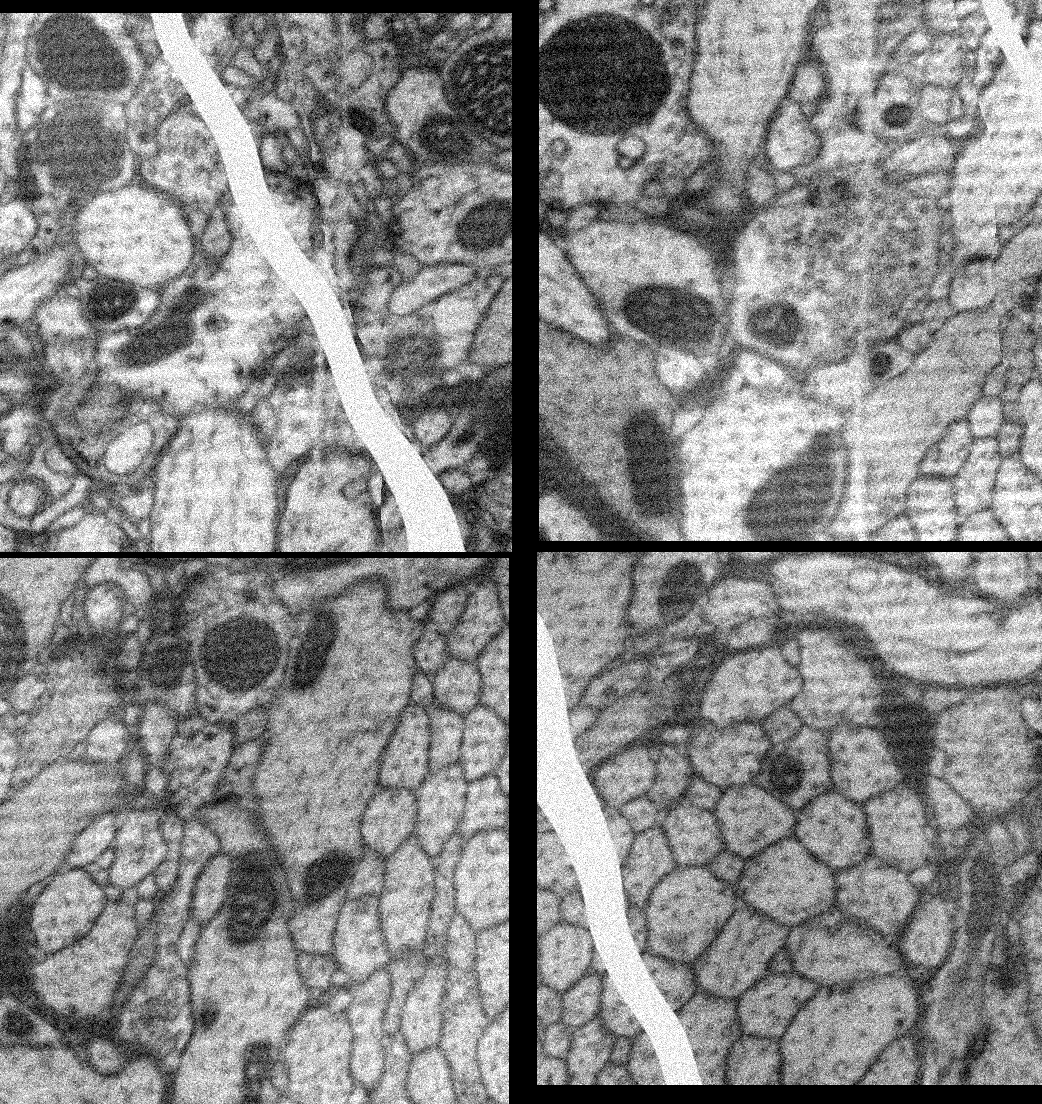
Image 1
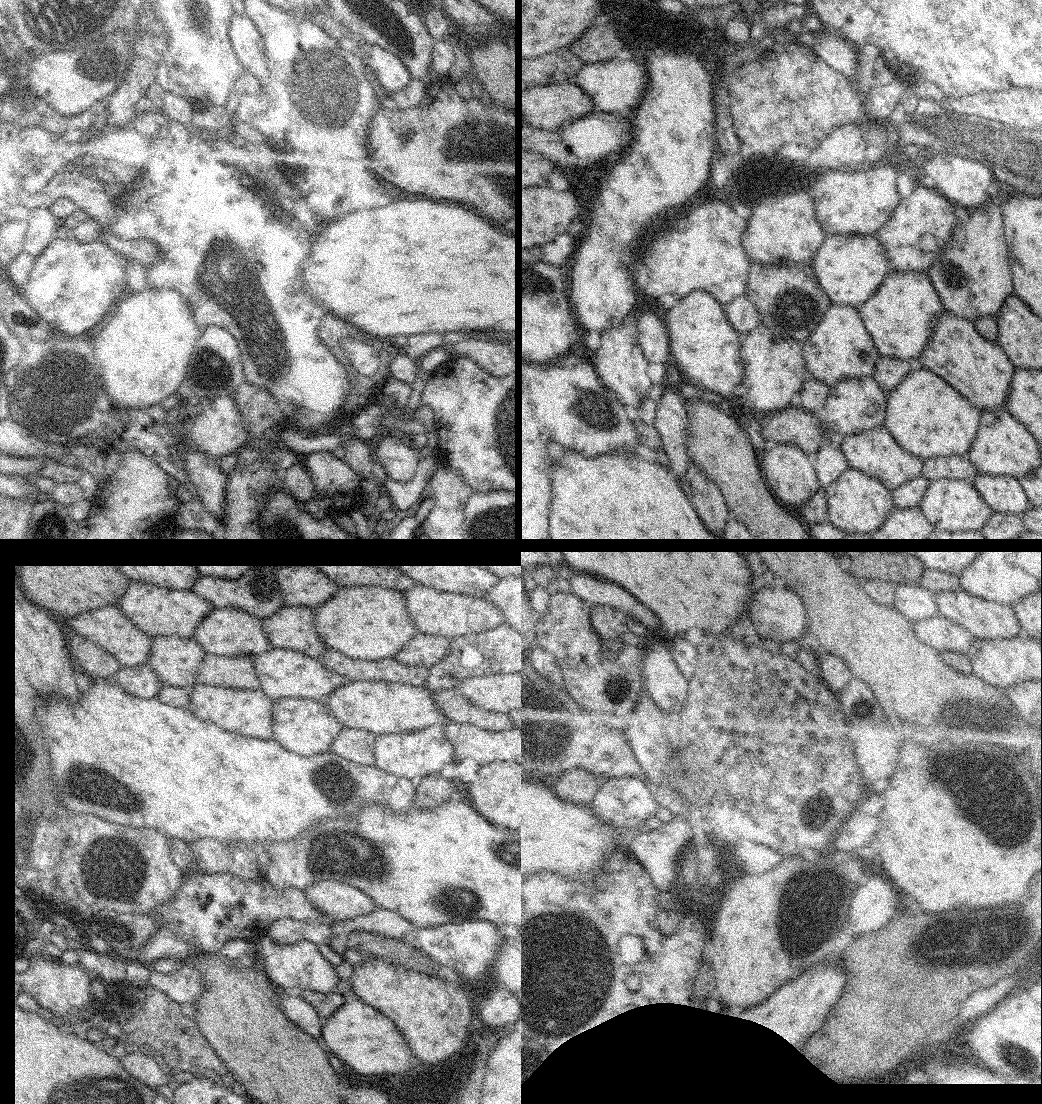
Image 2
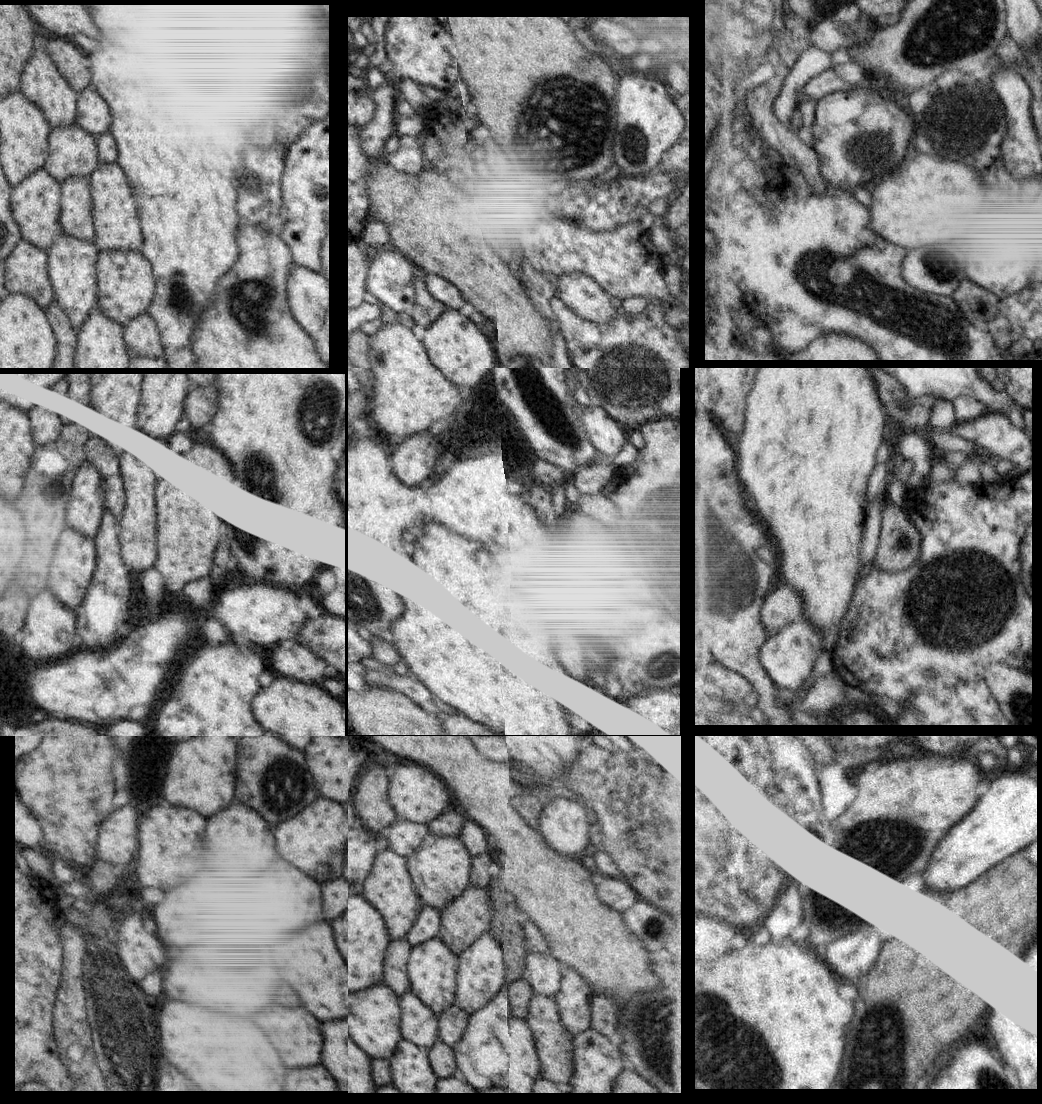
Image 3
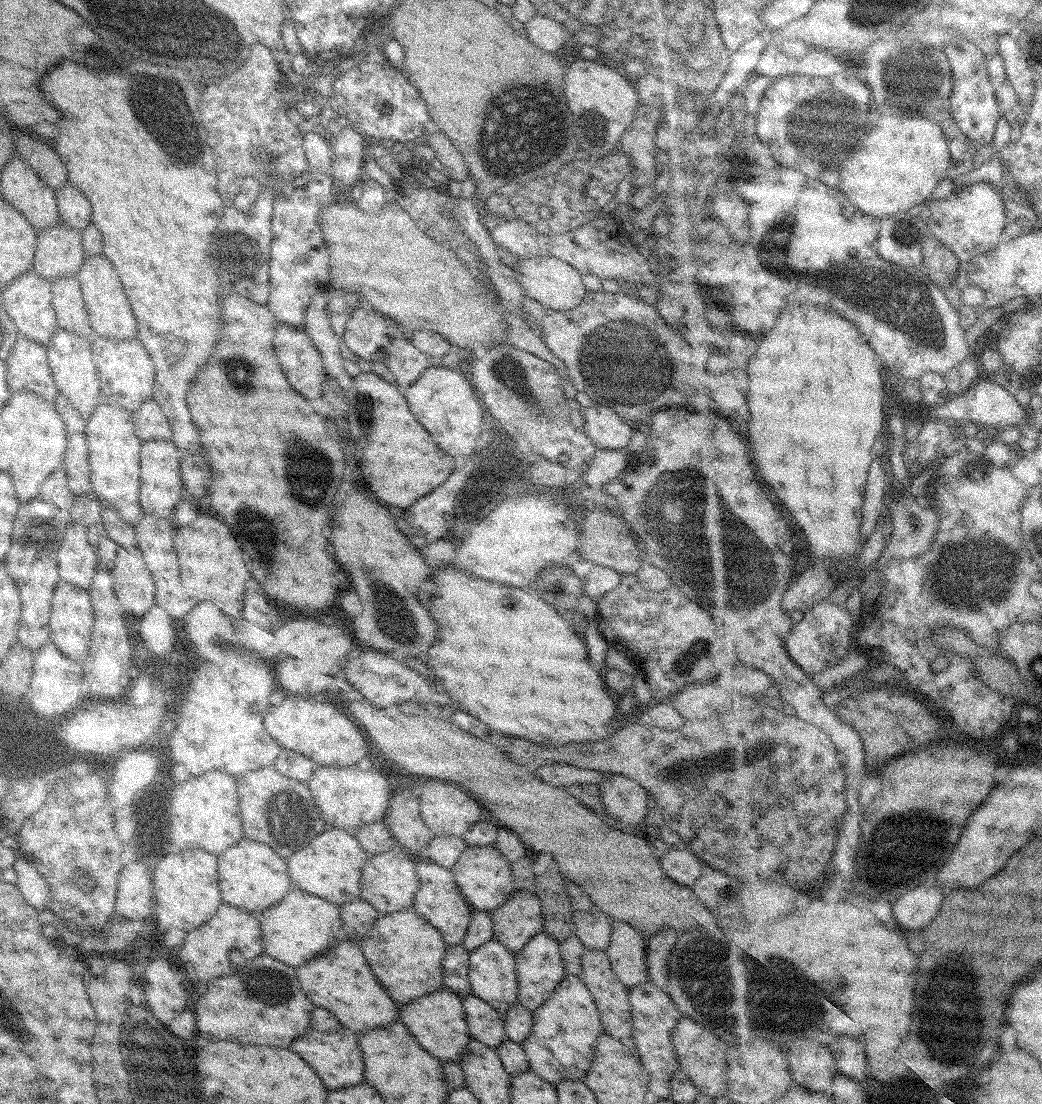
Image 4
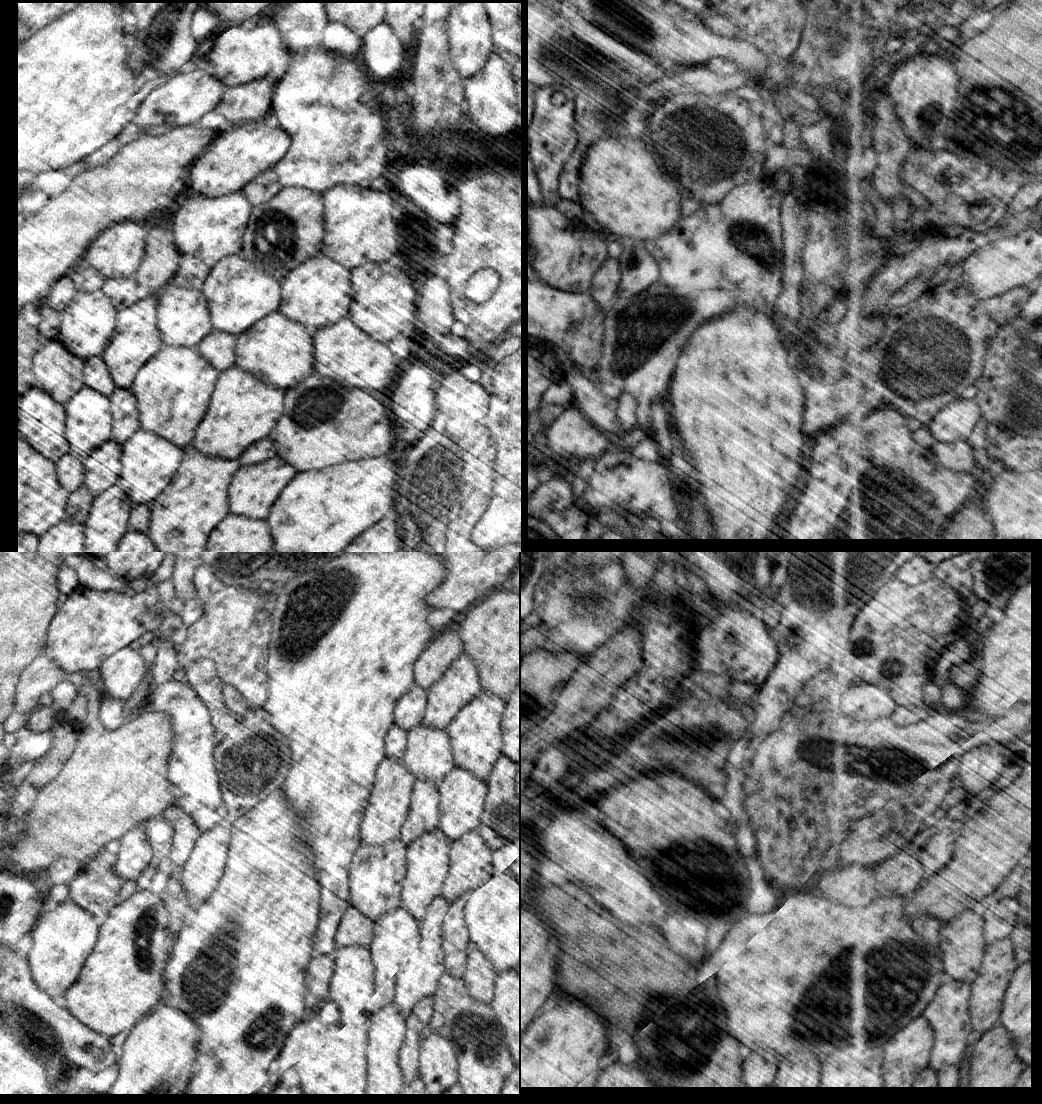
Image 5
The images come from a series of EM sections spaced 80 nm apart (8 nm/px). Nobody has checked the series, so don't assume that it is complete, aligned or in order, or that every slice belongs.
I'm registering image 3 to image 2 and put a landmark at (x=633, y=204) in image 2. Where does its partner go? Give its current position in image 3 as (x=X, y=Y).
(x=170, y=644)

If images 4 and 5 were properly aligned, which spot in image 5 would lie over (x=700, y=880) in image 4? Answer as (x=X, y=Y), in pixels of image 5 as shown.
(x=911, y=861)

